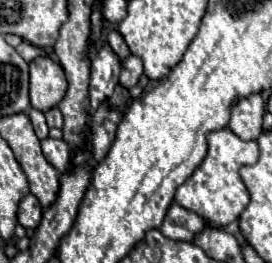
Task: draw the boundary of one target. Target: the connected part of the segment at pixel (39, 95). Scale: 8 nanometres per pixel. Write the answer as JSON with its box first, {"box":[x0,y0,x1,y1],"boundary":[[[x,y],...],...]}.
{"box":[29,56,67,112],"boundary":[[[39,56],[29,62],[31,106],[45,112],[61,102],[67,92],[67,80],[61,64],[51,56]]]}

